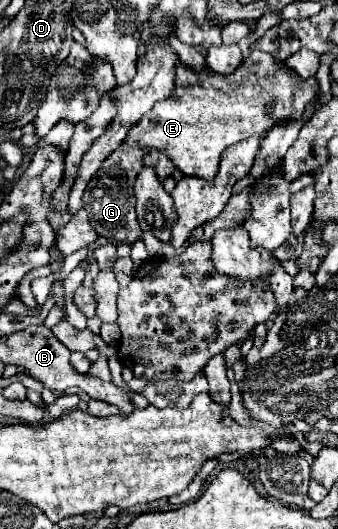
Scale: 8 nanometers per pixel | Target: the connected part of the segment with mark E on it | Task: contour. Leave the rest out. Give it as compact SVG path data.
M254 49L250 57L228 77L196 75L180 63L176 67L176 87L166 101L156 103L128 131L126 143L140 149L160 149L184 173L204 181L214 179L224 147L252 135L266 135L276 125L302 119L308 105L320 103L318 79L300 79L296 71L276 61L270 53Z

